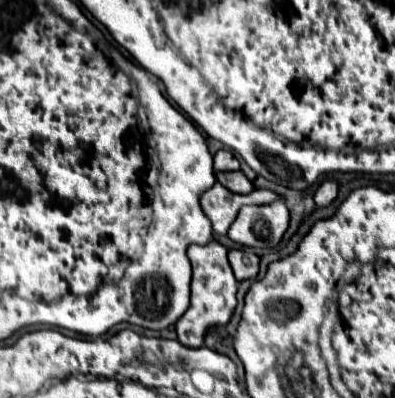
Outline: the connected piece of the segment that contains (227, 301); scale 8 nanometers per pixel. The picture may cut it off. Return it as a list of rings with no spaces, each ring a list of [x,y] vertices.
[[[211,240],[205,246],[197,246],[197,244],[189,246],[187,256],[193,264],[191,306],[175,324],[177,326],[177,340],[187,348],[201,348],[207,328],[229,322],[229,318],[237,306],[237,298],[235,298],[237,280],[233,276],[229,262],[227,262],[227,248],[217,240]]]

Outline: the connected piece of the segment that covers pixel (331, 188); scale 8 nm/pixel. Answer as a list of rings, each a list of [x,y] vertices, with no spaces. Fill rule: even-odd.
[[[323,180],[321,182],[321,186],[317,188],[317,192],[315,192],[315,202],[317,202],[317,206],[329,206],[333,200],[337,198],[337,182],[335,180]]]

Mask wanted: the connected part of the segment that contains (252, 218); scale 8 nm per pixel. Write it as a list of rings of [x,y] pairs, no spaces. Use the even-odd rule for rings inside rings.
[[[283,200],[263,206],[243,206],[227,236],[251,248],[271,248],[279,244],[289,226],[289,210]]]

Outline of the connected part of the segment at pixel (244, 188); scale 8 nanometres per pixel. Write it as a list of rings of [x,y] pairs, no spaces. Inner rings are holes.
[[[237,170],[237,172],[217,172],[217,182],[229,188],[231,192],[237,194],[249,194],[253,190],[253,184],[247,180],[247,176]]]

